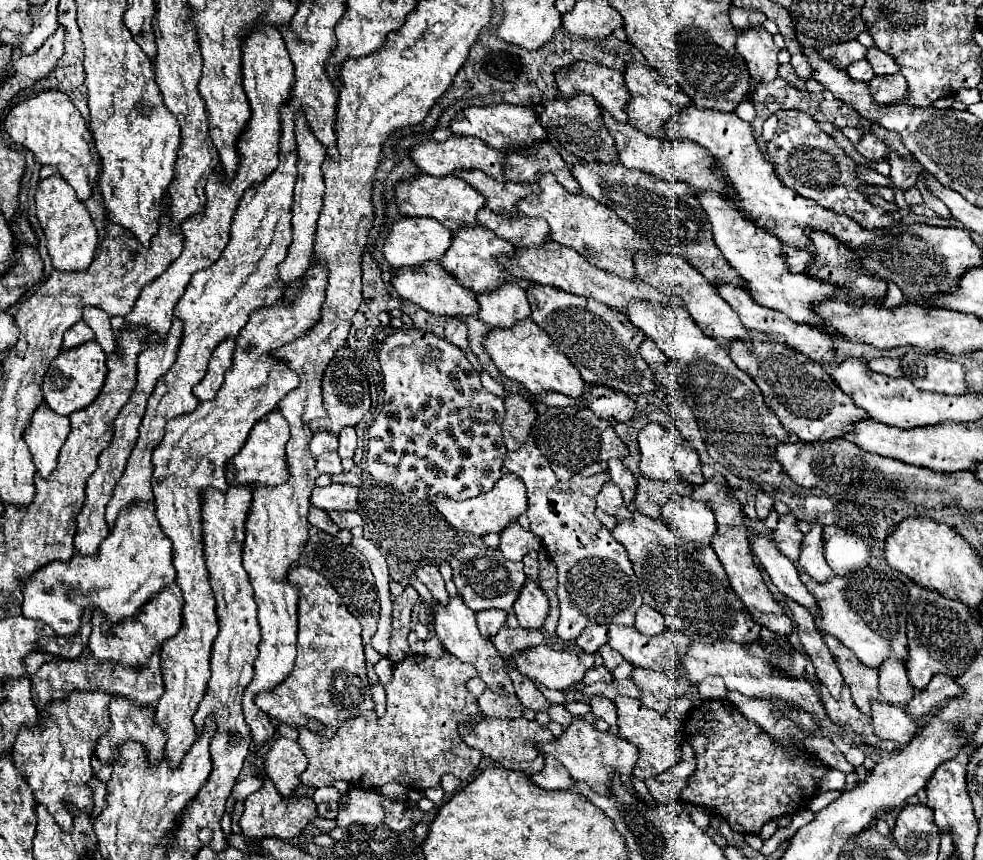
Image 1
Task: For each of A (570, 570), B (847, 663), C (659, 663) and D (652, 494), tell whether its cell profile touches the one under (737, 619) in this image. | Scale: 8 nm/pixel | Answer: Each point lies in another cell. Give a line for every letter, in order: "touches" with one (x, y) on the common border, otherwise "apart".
A: touches (630, 563)
B: apart
C: touches (681, 632)
D: touches (645, 514)

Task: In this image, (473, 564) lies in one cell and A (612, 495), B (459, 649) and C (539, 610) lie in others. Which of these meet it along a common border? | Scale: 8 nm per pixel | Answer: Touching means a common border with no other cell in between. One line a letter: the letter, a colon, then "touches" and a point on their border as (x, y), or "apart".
A: apart
B: touches (464, 604)
C: touches (518, 594)

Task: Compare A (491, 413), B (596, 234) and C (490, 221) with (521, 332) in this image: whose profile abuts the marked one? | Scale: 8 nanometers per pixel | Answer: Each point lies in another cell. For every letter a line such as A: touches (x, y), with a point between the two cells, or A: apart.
A: apart
B: apart
C: apart

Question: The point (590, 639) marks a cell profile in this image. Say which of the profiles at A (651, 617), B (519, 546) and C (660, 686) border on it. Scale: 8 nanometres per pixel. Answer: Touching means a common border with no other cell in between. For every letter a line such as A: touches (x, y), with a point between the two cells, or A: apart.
A: apart
B: apart
C: apart

